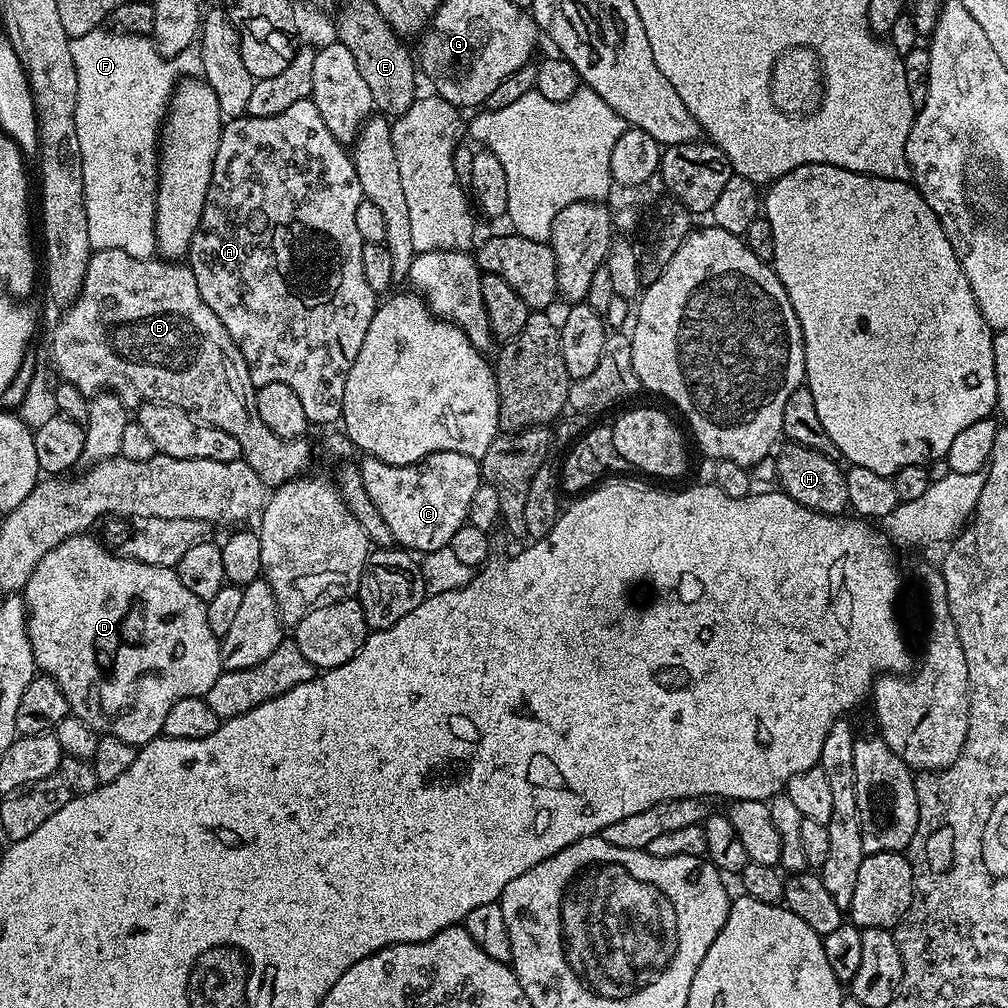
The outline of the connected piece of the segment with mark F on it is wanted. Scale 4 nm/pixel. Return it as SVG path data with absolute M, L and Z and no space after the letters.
M101 26L81 36L70 39L70 58L74 58L74 70L78 74L78 102L74 106L74 126L78 130L78 146L82 154L82 186L86 202L86 226L90 230L90 242L96 250L122 250L122 254L130 254L139 260L150 260L157 255L156 251L156 182L158 179L158 137L162 125L168 115L177 84L182 77L196 78L204 71L202 58L195 47L190 47L179 56L163 56L156 48L155 39L148 36L135 36L132 32L113 30Z

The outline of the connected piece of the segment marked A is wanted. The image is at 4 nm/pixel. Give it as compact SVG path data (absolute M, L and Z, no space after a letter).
M311 98L294 102L294 106L289 106L287 110L282 110L282 114L274 114L270 118L245 114L237 120L225 123L218 154L214 154L214 174L210 178L206 206L202 206L202 218L198 222L198 230L188 247L186 263L198 281L202 302L206 302L206 306L210 306L214 314L218 314L218 322L226 326L230 338L238 346L248 367L253 388L261 388L270 382L282 382L282 386L290 386L290 390L298 394L308 423L312 426L341 419L346 374L350 374L350 366L354 366L354 358L358 358L358 350L362 350L366 330L370 330L370 322L378 307L378 293L370 290L370 285L366 283L366 277L362 274L362 246L365 243L362 234L358 234L358 225L354 219L363 199L364 191L358 182L358 174L354 170L349 149L337 142L334 134L330 134L326 122L322 122L318 106L314 106Z

